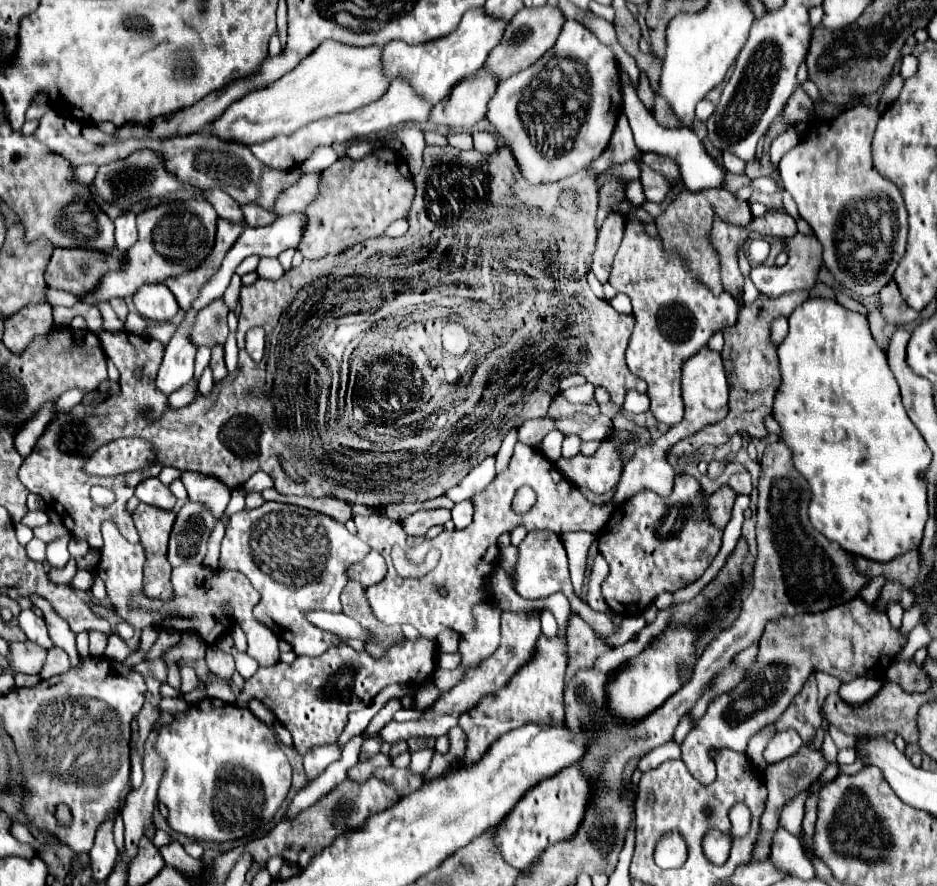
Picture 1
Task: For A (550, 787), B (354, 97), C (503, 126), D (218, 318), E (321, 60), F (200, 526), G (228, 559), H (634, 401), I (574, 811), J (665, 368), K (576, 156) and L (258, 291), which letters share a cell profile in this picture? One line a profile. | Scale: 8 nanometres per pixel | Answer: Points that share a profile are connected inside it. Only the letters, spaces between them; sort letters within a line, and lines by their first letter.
A I
B E
C K
D
F
G
H
J
L

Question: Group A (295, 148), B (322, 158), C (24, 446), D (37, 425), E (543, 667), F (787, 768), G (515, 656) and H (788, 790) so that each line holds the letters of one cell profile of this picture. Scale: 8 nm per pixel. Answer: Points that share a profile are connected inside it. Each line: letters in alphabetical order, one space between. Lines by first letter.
A
B
C D
E
F H
G

